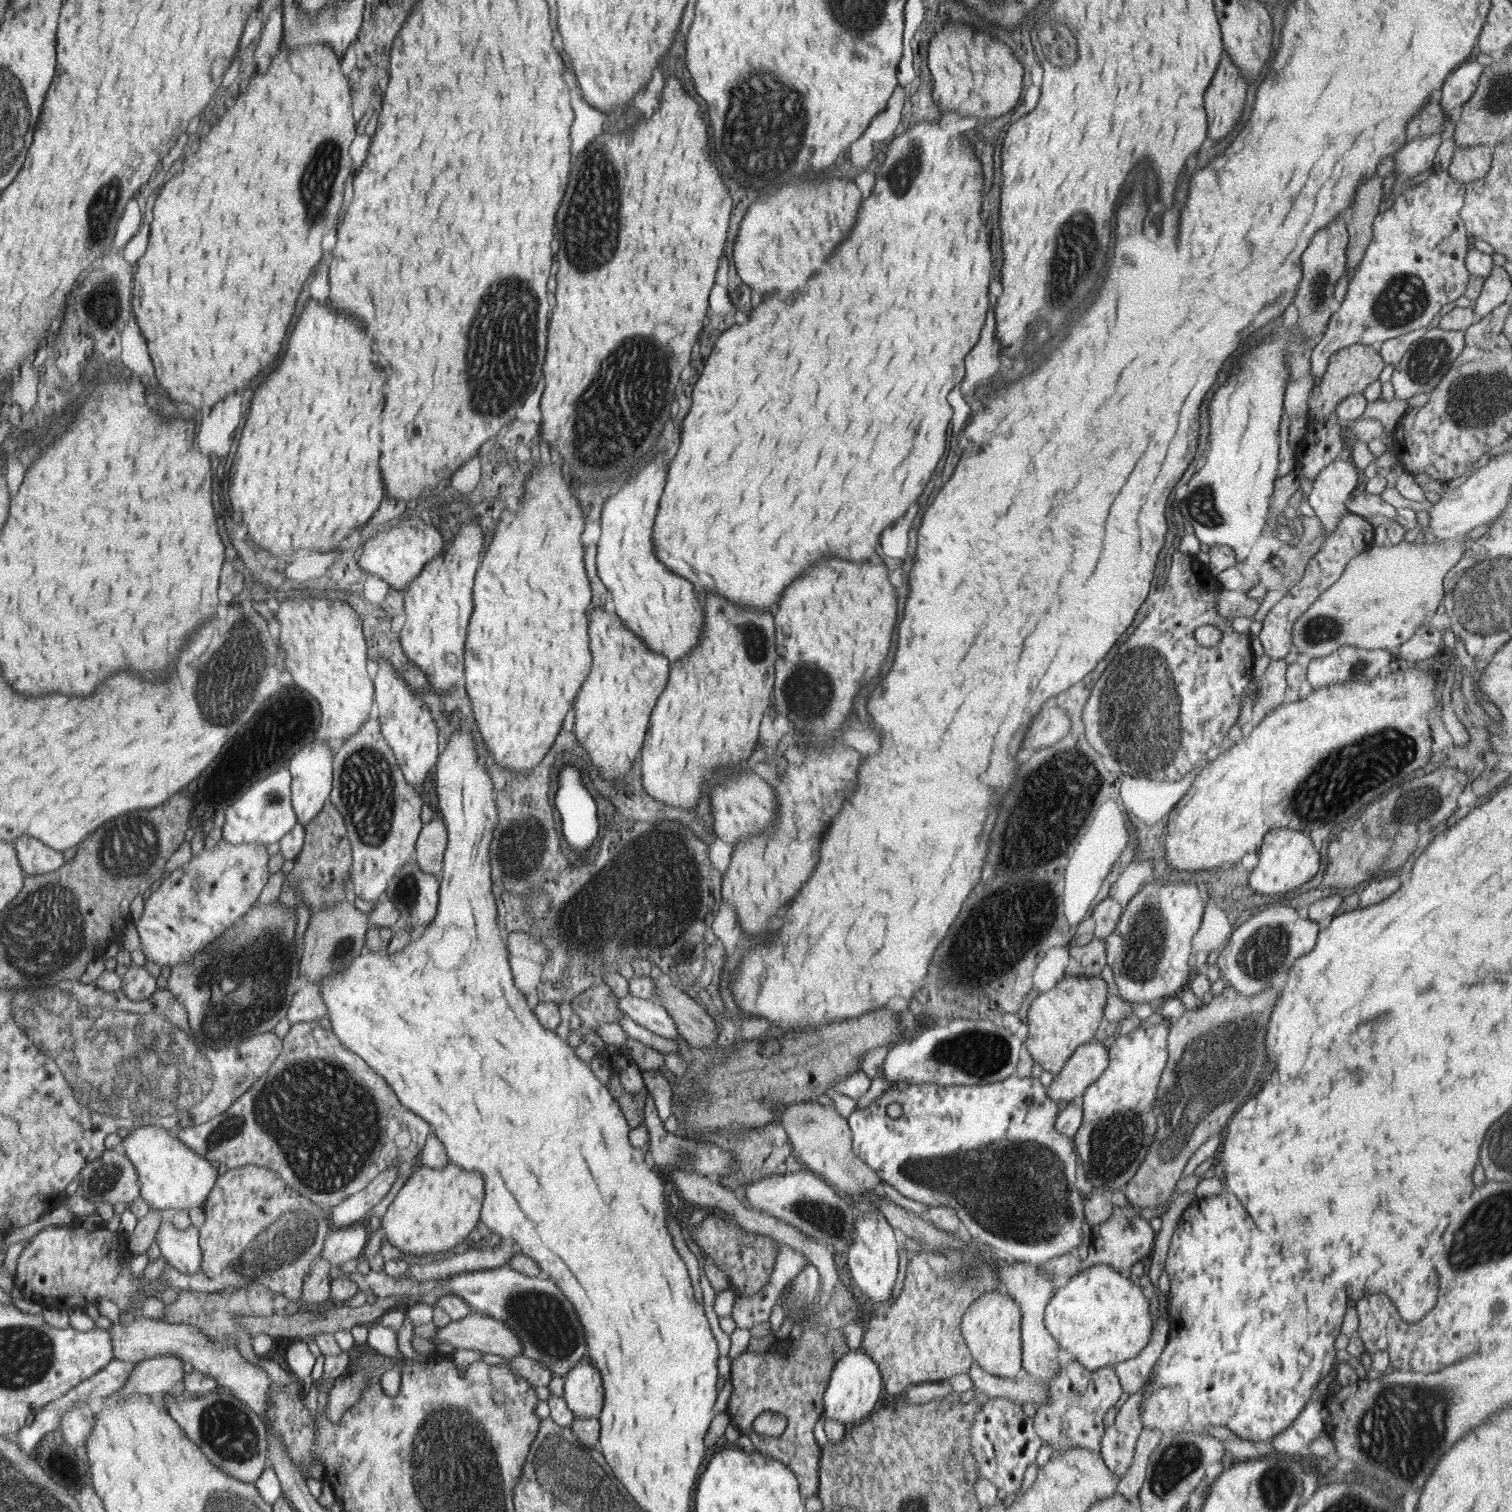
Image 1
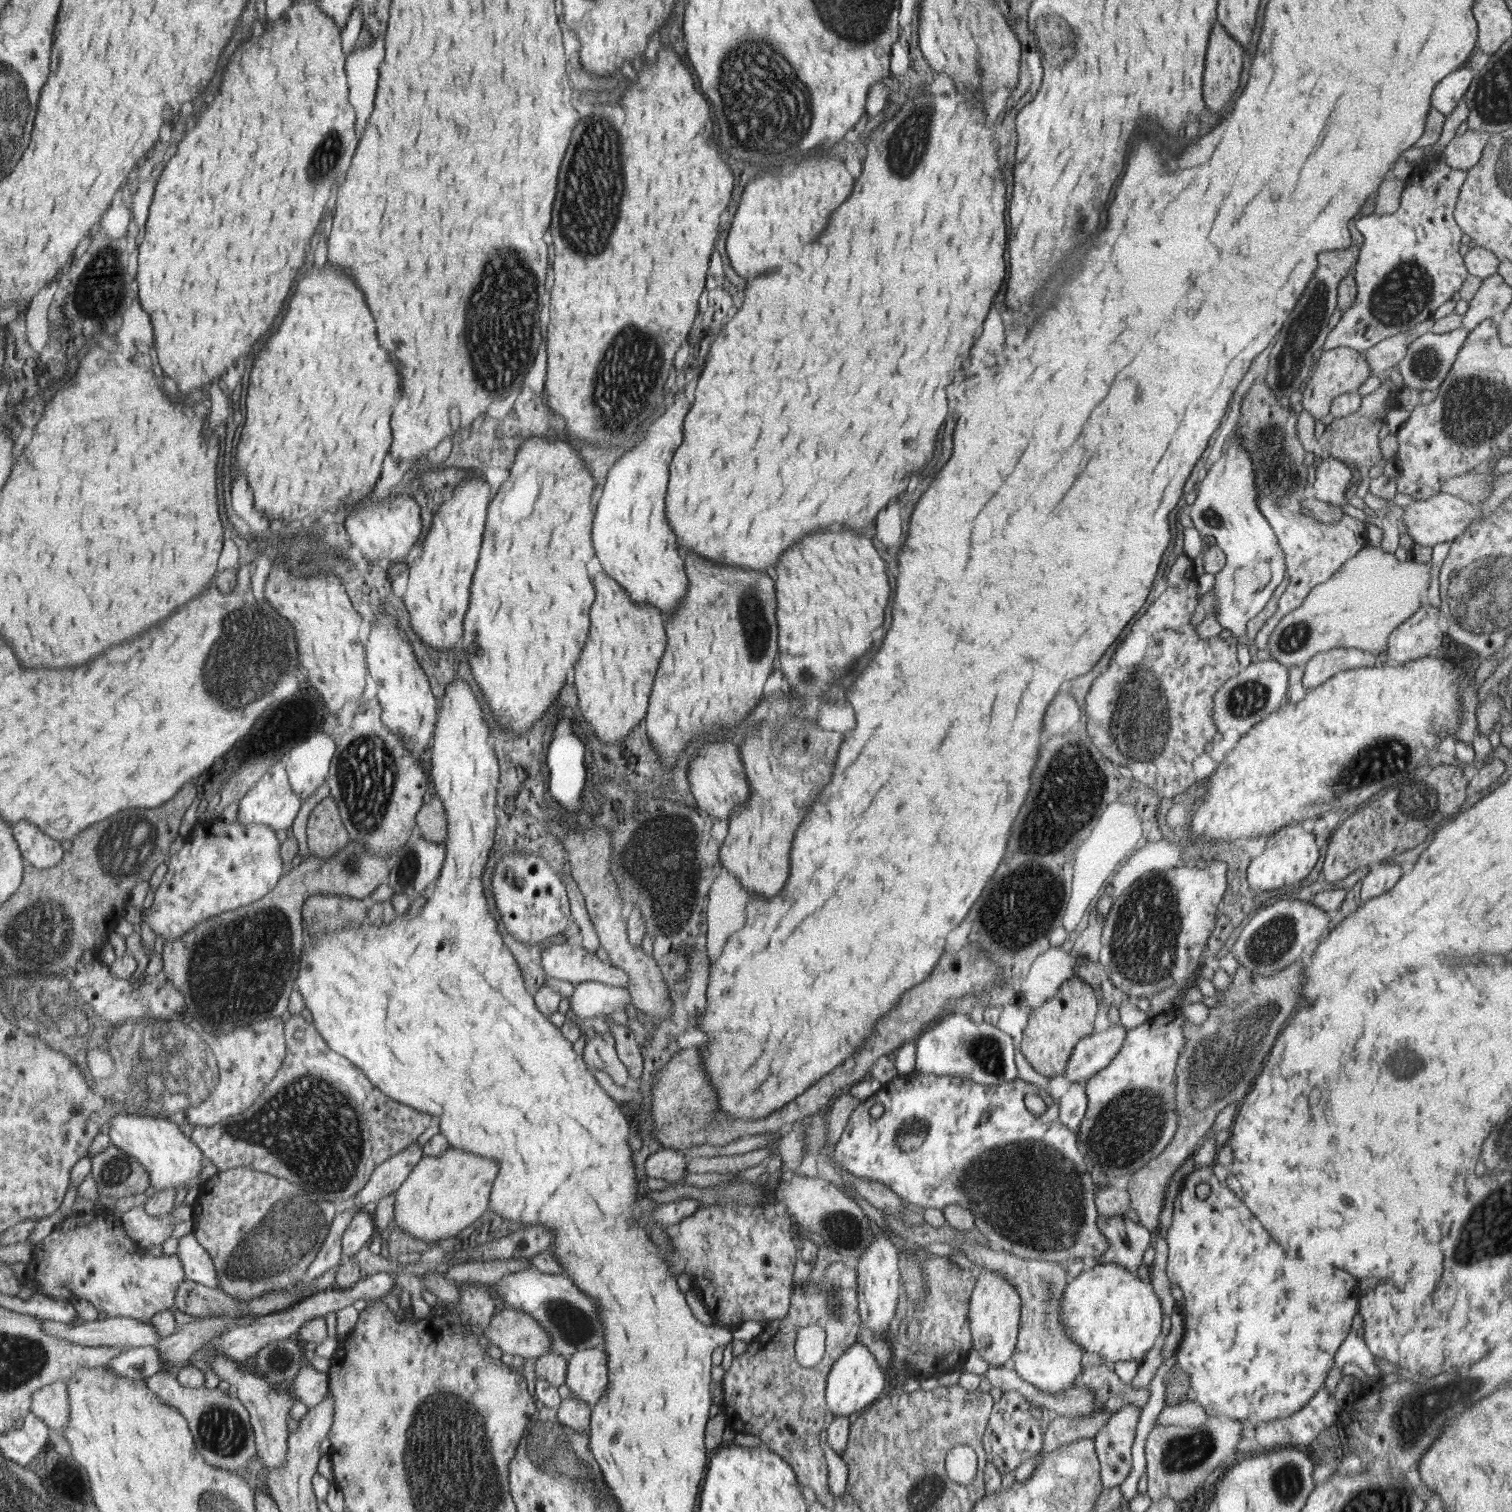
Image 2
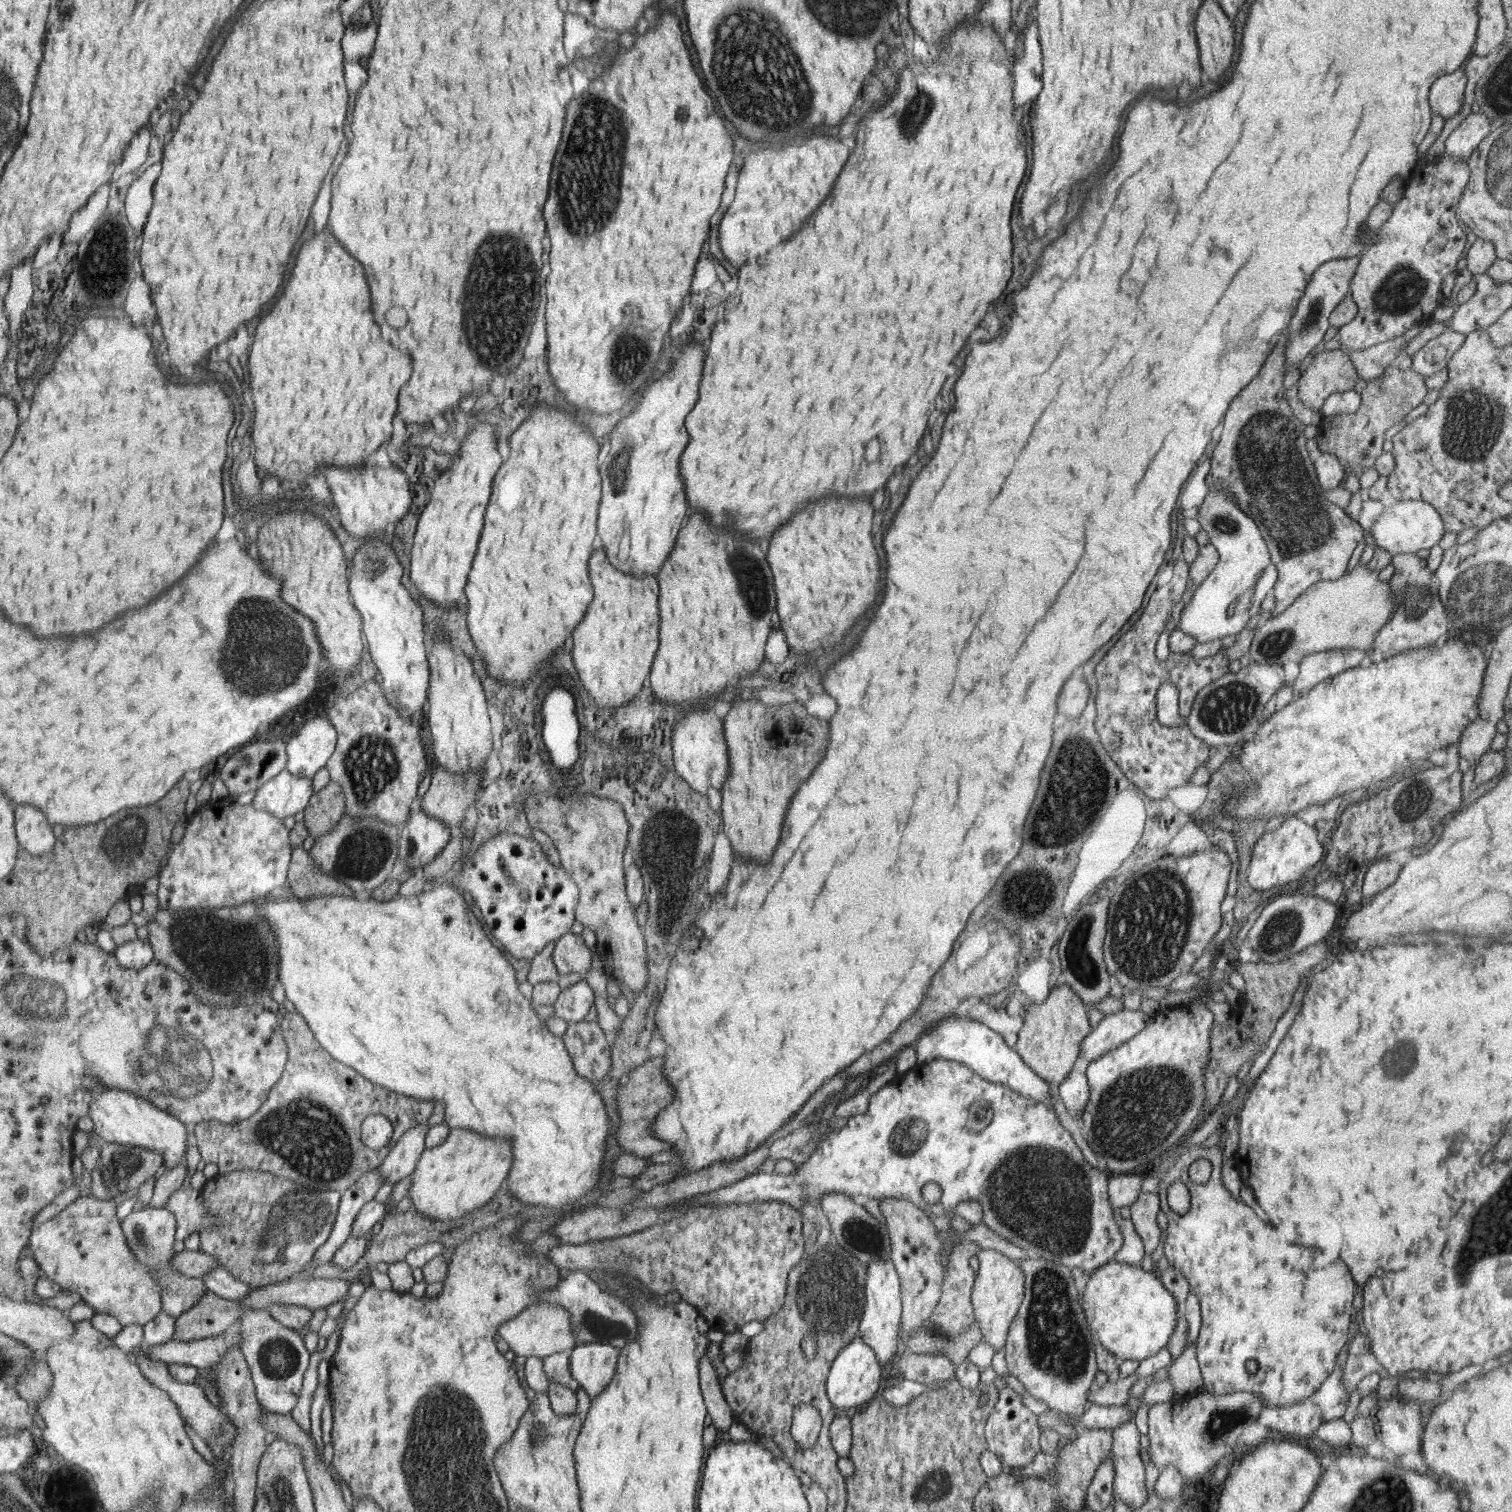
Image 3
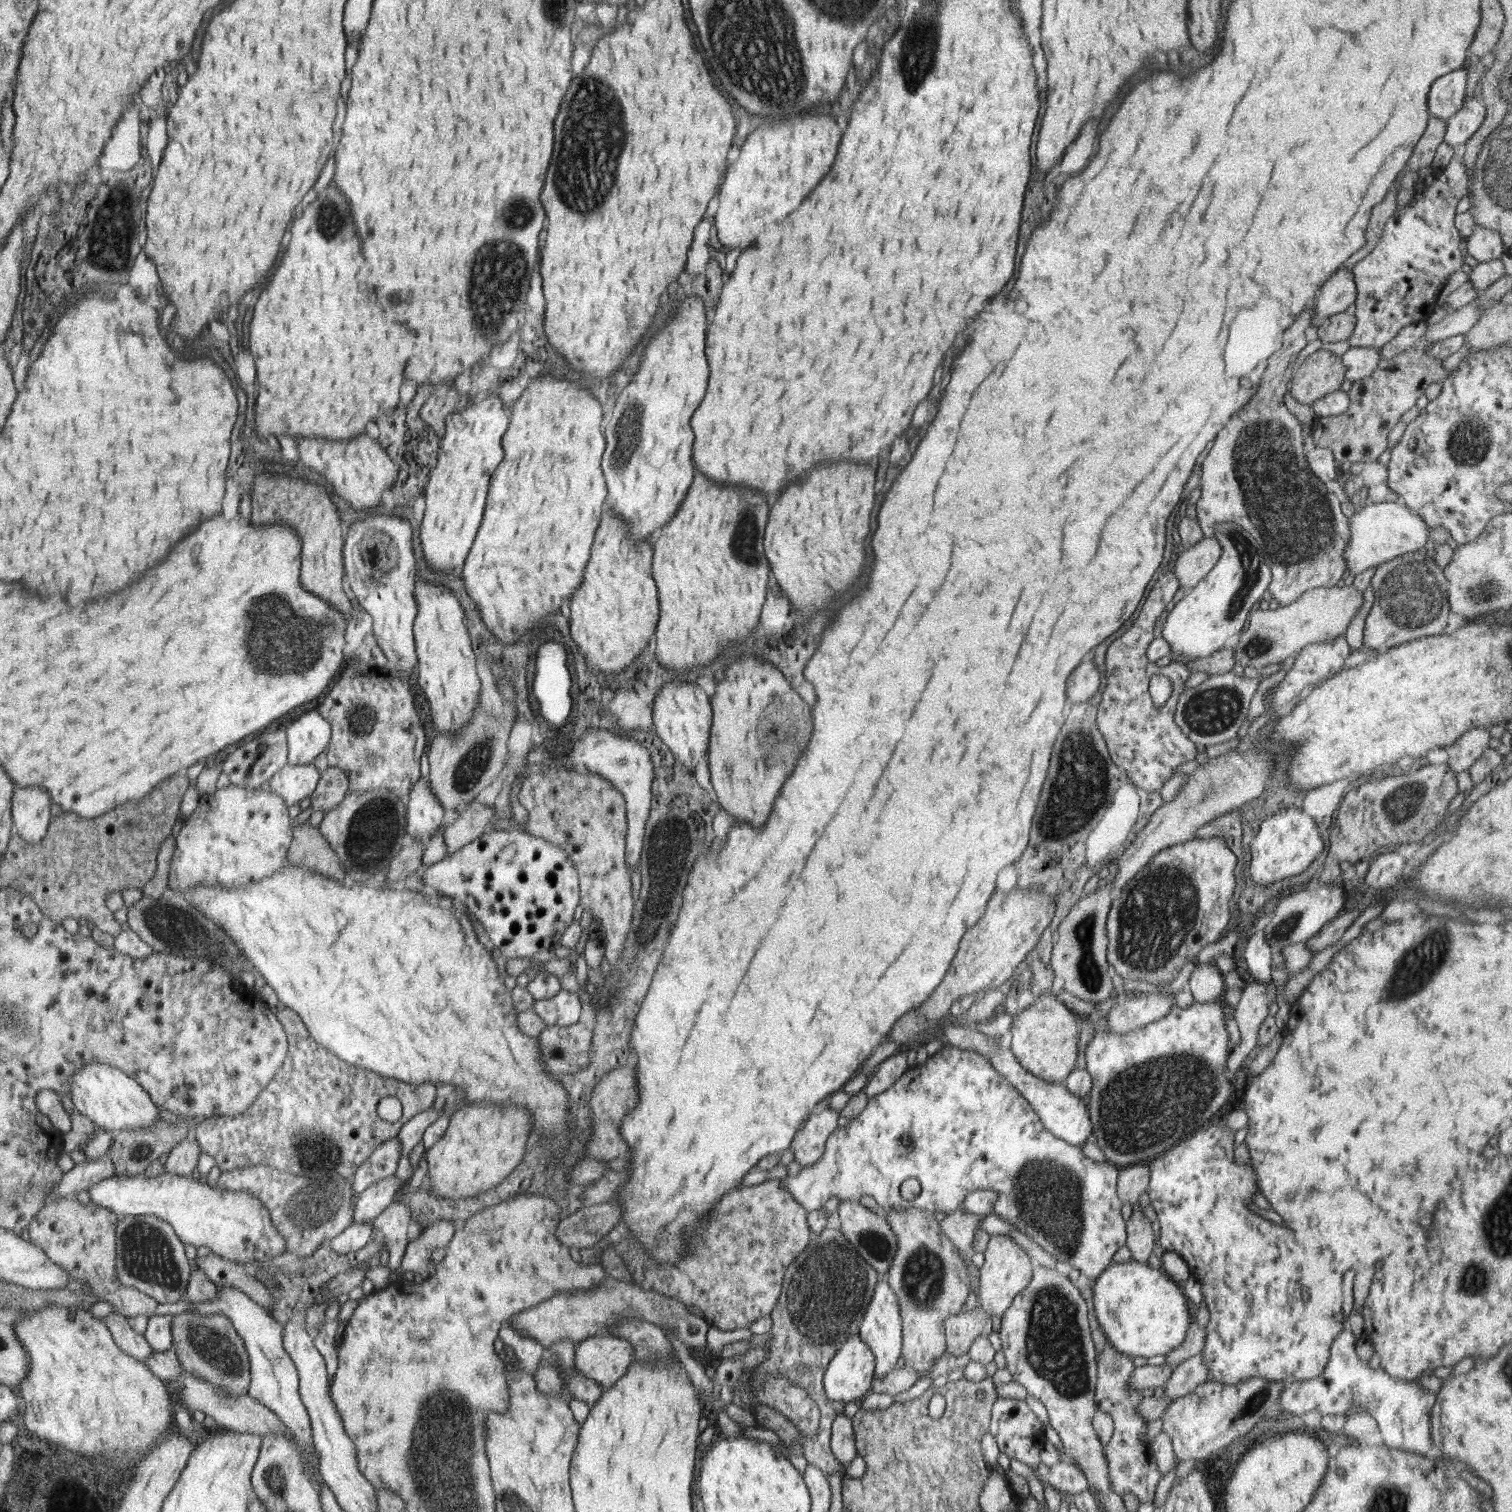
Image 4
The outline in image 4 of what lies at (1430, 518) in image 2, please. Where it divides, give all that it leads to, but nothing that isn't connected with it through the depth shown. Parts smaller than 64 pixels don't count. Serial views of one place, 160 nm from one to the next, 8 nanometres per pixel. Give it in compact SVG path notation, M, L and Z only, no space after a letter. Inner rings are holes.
M1369 501L1363 507L1356 509L1354 515L1349 518L1350 521L1350 540L1343 557L1347 560L1347 568L1350 574L1356 576L1372 567L1378 567L1390 559L1402 556L1408 553L1417 553L1428 547L1429 526L1426 521L1408 505L1401 501L1386 501L1381 503Z

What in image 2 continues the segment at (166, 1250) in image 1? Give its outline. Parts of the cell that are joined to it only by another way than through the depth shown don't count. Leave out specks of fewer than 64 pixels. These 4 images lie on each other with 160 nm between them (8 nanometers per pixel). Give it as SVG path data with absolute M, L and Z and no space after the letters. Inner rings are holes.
M194 1232L178 1240L178 1259L184 1263L186 1279L208 1288L220 1289L220 1280L208 1252L196 1241Z

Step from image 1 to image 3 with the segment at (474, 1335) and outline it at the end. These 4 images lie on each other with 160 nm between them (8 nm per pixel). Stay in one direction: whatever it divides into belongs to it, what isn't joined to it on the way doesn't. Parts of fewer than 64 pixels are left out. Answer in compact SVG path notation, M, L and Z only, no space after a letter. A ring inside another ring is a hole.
M549 1302L532 1304L516 1317L509 1318L504 1325L500 1326L499 1336L510 1347L510 1355L526 1358L537 1357L543 1360L552 1354L571 1351L578 1346L571 1331L568 1311Z

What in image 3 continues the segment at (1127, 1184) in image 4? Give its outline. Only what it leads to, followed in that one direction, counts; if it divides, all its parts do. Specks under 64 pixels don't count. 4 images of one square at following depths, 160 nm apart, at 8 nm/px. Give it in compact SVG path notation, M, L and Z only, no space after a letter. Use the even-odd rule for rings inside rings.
M1138 1172L1112 1174L1107 1186L1107 1195L1113 1208L1132 1207L1141 1191L1144 1175Z

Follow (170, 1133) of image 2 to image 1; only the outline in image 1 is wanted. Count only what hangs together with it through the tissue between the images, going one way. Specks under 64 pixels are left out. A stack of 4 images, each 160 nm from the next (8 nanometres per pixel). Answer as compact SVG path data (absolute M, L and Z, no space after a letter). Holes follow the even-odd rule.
M132 1126L130 1134L124 1139L124 1146L126 1156L135 1166L141 1192L140 1197L147 1208L158 1211L190 1211L193 1208L204 1208L206 1201L209 1200L209 1194L216 1184L216 1176L218 1176L216 1170L210 1168L209 1160L186 1146L184 1142L178 1142L176 1138L172 1138L163 1126Z

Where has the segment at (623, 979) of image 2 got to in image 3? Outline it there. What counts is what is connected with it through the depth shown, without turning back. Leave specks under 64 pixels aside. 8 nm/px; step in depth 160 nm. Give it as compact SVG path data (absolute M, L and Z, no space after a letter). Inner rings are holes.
M572 932L557 940L552 958L560 976L576 972L584 980L587 972L591 970L590 949L584 943L581 935Z

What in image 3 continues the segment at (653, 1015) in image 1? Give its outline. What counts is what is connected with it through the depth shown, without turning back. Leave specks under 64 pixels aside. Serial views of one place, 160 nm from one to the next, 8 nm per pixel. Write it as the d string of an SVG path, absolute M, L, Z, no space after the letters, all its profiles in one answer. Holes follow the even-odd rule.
M581 980L562 989L558 1002L554 1002L554 1015L563 1018L566 1022L580 1022L588 1015L592 1005L595 1004L596 993L588 984Z

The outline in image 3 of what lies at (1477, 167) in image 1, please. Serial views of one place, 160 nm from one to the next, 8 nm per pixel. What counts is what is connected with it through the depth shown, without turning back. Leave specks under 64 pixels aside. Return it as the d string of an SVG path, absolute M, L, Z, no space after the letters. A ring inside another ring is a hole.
M1470 113L1446 139L1446 155L1458 161L1466 161L1491 133L1490 124L1485 114Z

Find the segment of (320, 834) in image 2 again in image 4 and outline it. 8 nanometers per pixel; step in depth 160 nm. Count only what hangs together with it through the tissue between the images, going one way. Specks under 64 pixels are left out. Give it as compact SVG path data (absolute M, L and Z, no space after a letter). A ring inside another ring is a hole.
M329 767L321 774L317 790L311 795L311 807L314 811L336 809L349 792L349 778L344 770Z

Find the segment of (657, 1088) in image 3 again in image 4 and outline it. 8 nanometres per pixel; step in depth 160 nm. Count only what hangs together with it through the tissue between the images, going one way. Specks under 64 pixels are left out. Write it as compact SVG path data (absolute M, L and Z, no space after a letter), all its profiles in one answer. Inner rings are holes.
M636 1062L628 1066L623 1064L604 1075L591 1090L590 1108L592 1108L594 1133L588 1141L588 1158L610 1161L620 1155L627 1155L629 1146L621 1135L622 1119L639 1103Z

